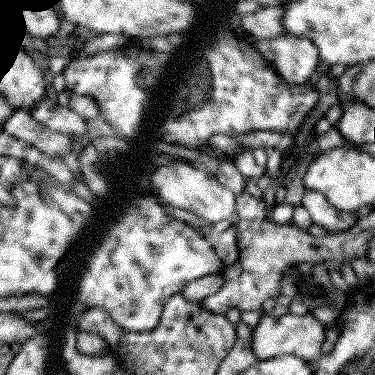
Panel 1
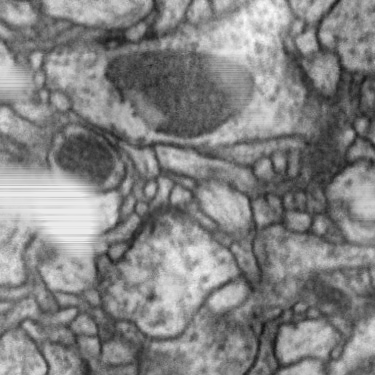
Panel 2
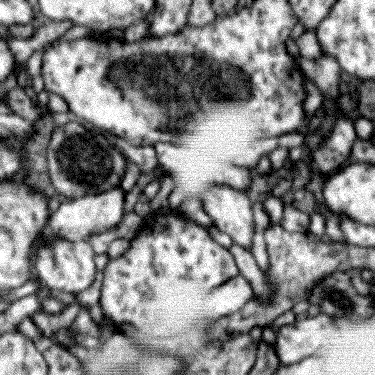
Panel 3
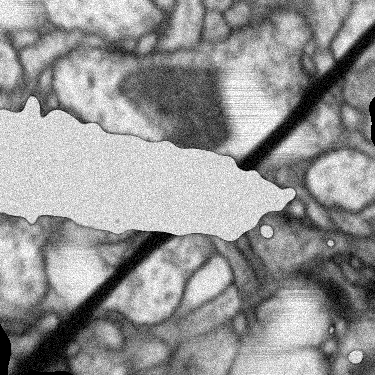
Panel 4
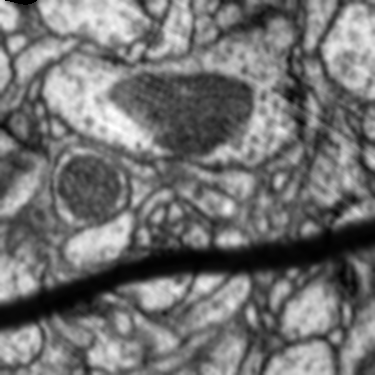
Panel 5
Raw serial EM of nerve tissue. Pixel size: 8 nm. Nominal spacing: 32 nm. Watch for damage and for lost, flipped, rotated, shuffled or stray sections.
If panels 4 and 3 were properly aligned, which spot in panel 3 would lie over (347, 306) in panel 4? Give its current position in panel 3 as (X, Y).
(357, 315)

